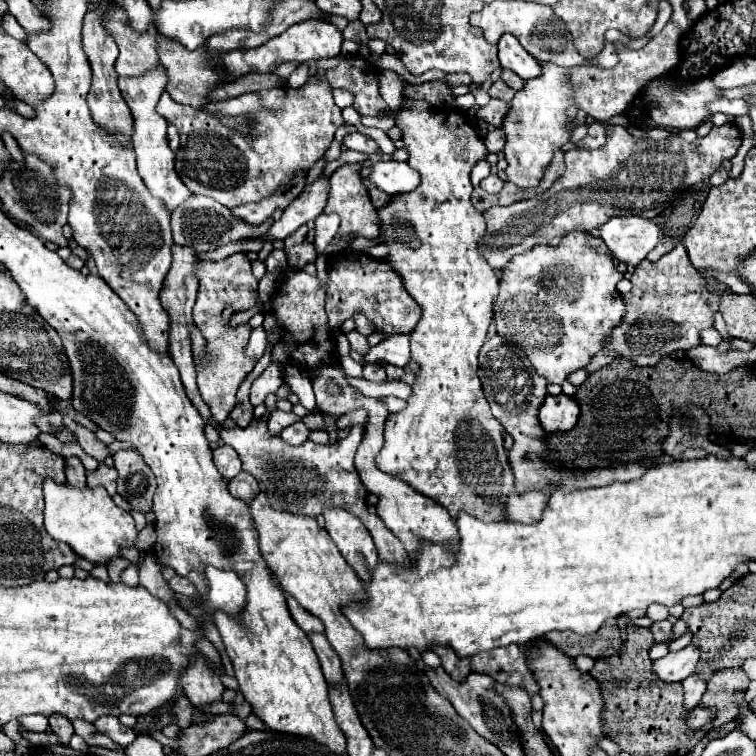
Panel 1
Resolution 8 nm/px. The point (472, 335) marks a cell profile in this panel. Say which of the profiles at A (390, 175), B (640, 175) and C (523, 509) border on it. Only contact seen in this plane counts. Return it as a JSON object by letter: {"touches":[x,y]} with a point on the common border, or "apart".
{"A":{"touches":[415,186]},"B":{"touches":[480,246]},"C":{"touches":[505,502]}}

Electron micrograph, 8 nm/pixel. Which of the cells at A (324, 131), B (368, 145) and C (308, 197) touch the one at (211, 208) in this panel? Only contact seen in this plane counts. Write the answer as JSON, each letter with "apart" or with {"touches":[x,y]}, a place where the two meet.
{"A":{"touches":[213,199]},"B":"apart","C":{"touches":[255,234]}}

